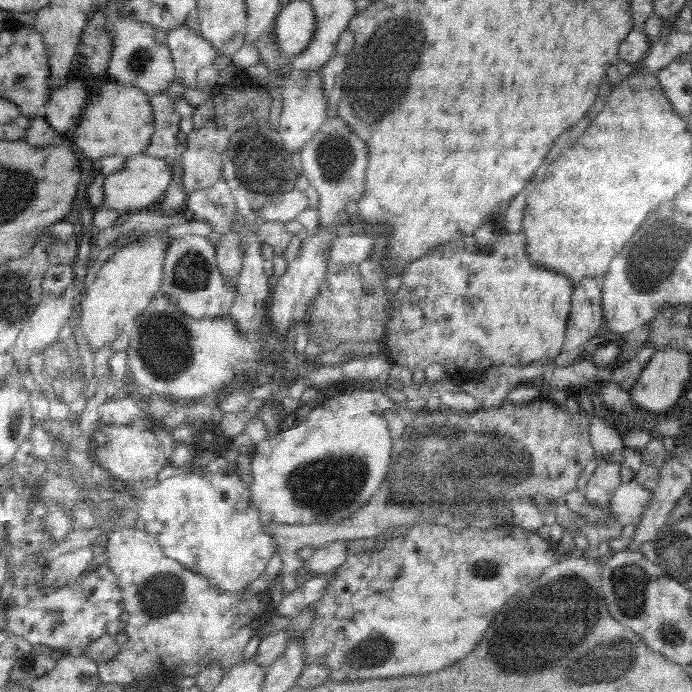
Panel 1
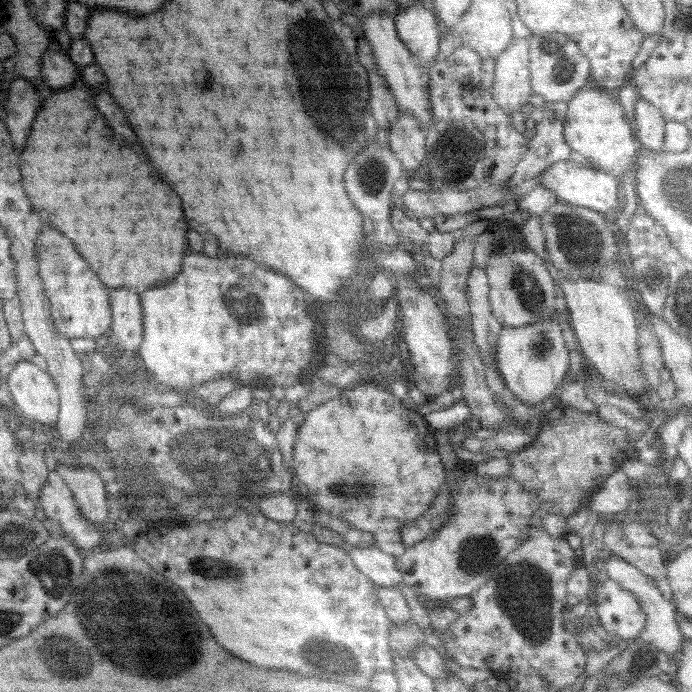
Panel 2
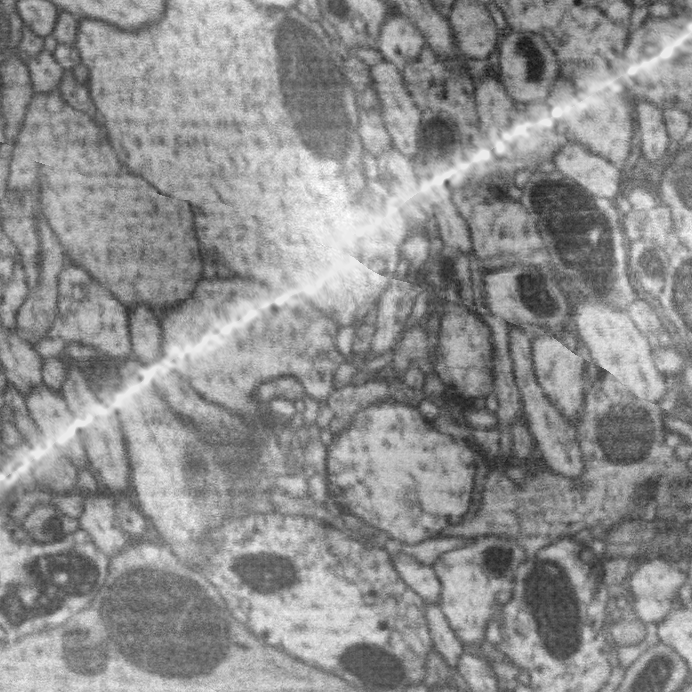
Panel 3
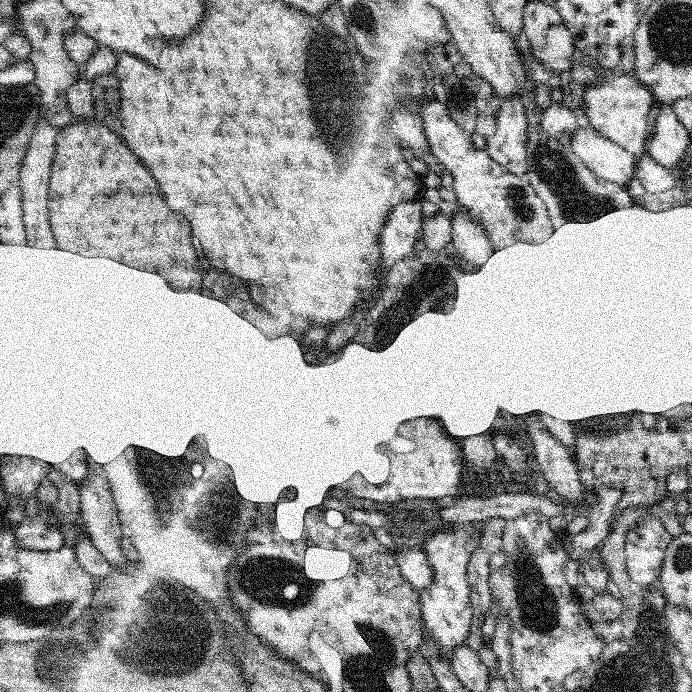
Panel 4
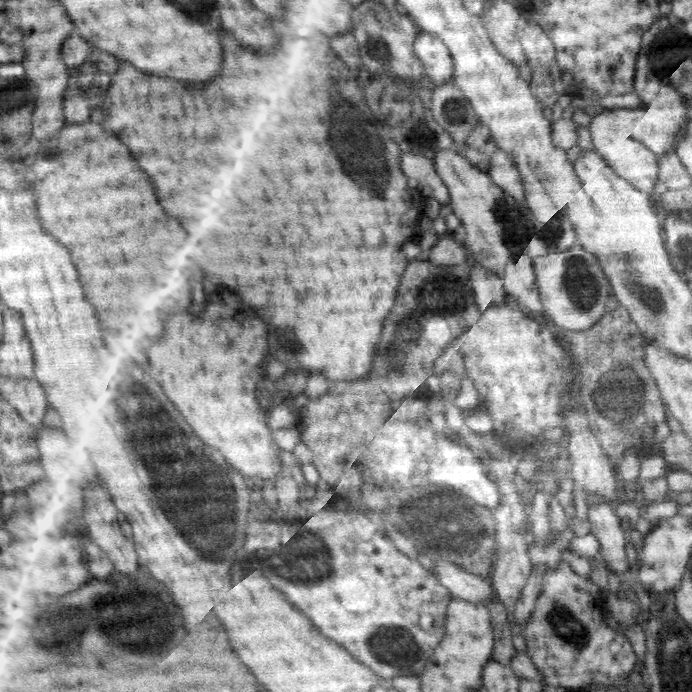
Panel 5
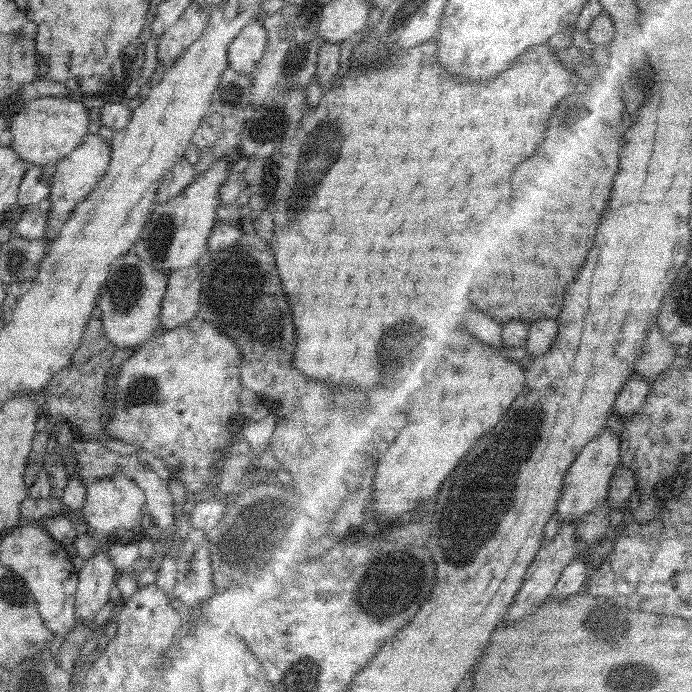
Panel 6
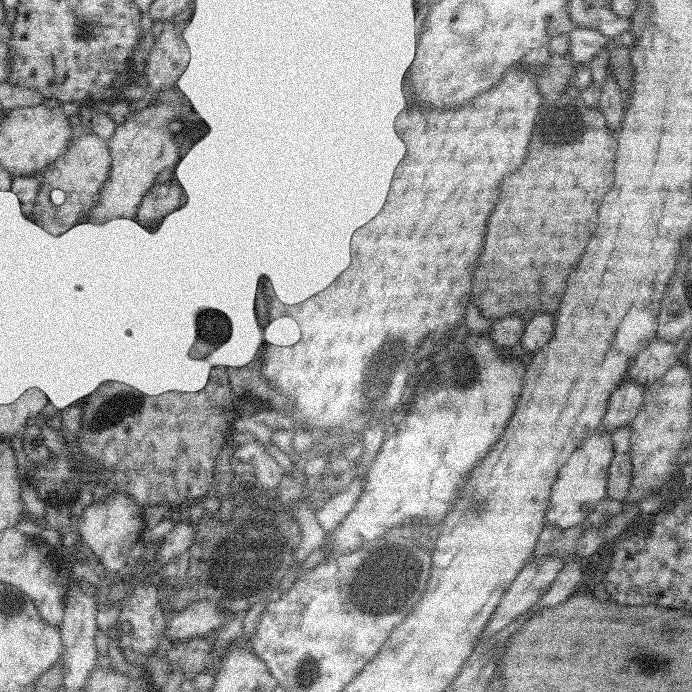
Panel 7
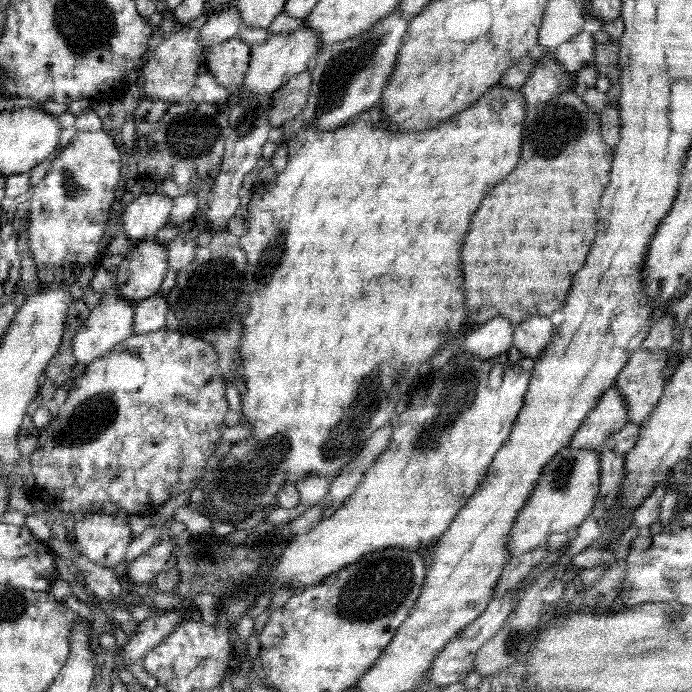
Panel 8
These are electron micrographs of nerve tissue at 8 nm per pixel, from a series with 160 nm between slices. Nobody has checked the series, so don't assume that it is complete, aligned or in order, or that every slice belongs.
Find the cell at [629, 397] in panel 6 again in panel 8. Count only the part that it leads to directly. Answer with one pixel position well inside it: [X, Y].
[610, 414]

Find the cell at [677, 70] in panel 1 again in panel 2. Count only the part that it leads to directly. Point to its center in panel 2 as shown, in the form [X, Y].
[24, 99]

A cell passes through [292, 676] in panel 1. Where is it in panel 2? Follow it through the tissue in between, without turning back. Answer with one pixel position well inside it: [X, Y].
[416, 689]

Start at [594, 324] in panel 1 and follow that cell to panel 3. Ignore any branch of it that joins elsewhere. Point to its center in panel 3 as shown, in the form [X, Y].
[146, 336]

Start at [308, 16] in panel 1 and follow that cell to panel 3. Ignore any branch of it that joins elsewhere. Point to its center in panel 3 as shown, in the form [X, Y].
[400, 41]

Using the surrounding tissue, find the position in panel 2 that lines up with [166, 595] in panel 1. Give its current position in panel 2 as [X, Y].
[513, 592]

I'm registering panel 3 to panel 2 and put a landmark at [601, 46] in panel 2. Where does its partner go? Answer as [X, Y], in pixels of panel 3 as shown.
[577, 46]

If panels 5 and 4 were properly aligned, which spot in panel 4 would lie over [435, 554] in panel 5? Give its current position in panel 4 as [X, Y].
[417, 551]

